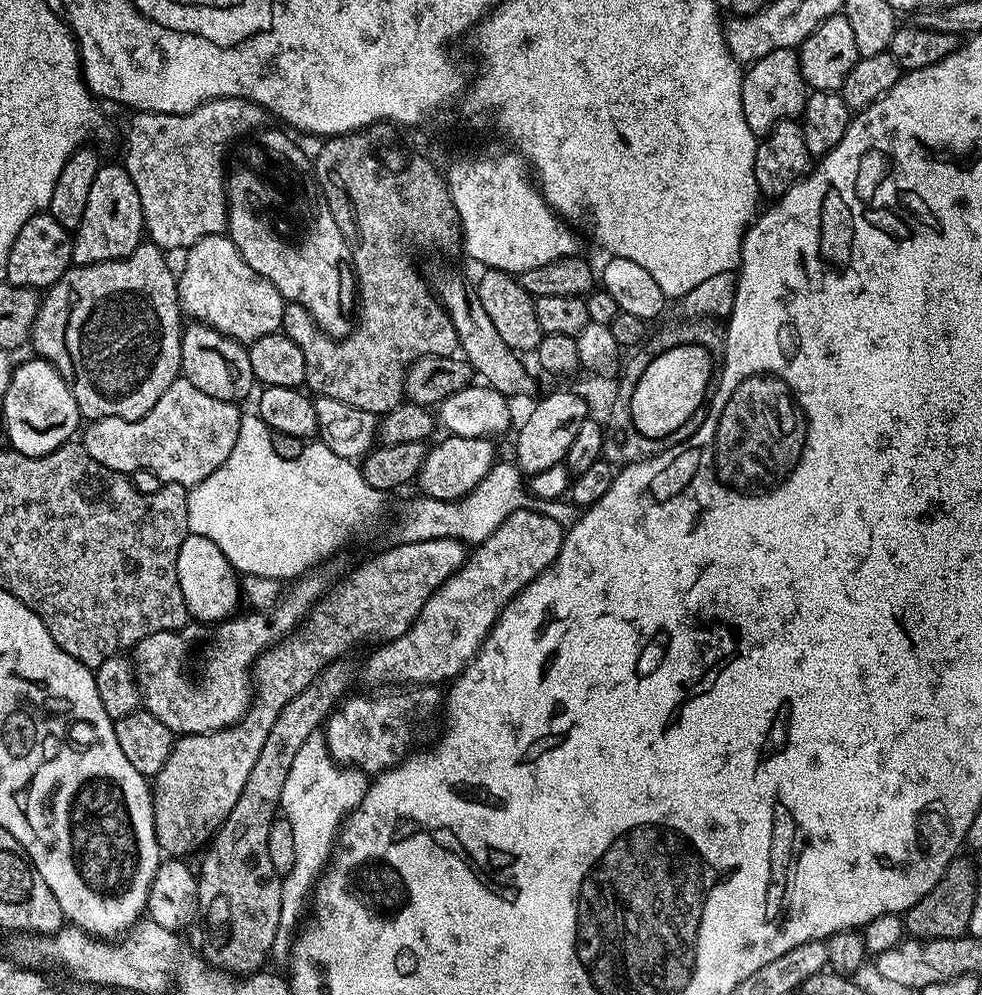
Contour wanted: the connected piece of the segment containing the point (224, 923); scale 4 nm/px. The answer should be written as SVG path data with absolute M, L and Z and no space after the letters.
M339 663L328 665L316 676L313 684L306 686L306 690L282 710L274 722L274 730L270 730L266 738L266 746L262 746L262 754L258 754L258 762L254 762L254 770L250 770L250 778L246 778L246 786L234 810L220 825L219 832L203 853L204 861L198 867L196 895L212 941L205 946L202 956L221 972L255 974L261 971L276 944L284 915L284 882L282 873L274 870L274 862L270 862L270 826L280 812L284 783L298 750L302 750L302 742L306 742L306 738L310 738L310 734L314 734L321 727L320 723L324 719L325 723L345 699L348 676L340 667Z

